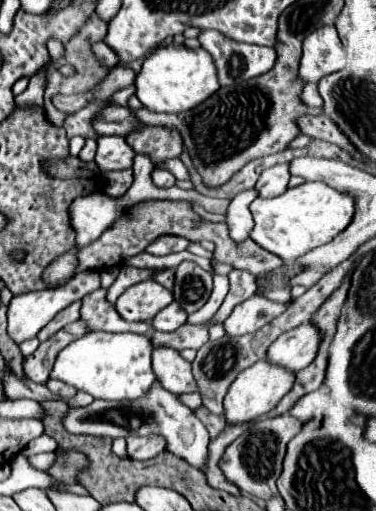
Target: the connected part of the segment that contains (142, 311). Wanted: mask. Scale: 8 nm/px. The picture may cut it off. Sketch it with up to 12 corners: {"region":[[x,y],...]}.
{"region":[[150,278],[126,288],[116,310],[128,322],[148,322],[172,300]]}

